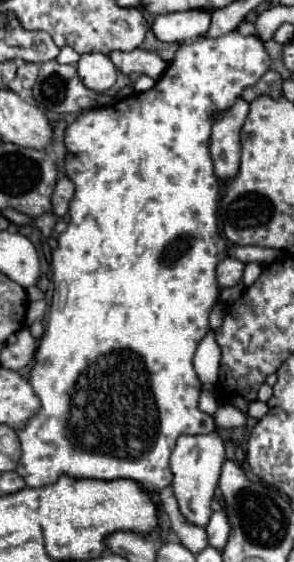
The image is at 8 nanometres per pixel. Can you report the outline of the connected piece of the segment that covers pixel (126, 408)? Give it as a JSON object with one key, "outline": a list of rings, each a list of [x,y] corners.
{"outline":[[[232,30],[232,32],[228,32],[228,34],[220,36],[220,38],[198,38],[196,42],[188,42],[188,44],[182,44],[182,46],[178,48],[176,58],[170,62],[168,70],[162,74],[162,78],[156,82],[154,88],[150,88],[148,92],[132,94],[132,96],[128,96],[128,98],[124,98],[124,100],[120,100],[120,102],[116,102],[116,104],[112,104],[112,106],[92,108],[92,110],[80,114],[80,116],[70,124],[70,128],[66,130],[66,140],[64,140],[64,142],[66,142],[68,154],[72,154],[72,156],[66,158],[64,168],[66,168],[66,176],[68,176],[68,178],[74,182],[74,186],[76,186],[76,194],[74,194],[74,198],[72,198],[72,202],[70,202],[70,224],[68,224],[68,228],[60,234],[60,238],[58,238],[60,246],[58,246],[58,248],[54,250],[54,254],[52,254],[52,282],[54,282],[52,304],[50,304],[50,314],[48,314],[46,330],[44,330],[44,336],[42,336],[40,342],[38,342],[38,348],[36,348],[36,354],[34,354],[34,366],[32,366],[30,378],[28,378],[28,382],[32,384],[34,392],[36,392],[38,398],[40,398],[40,408],[38,408],[38,412],[24,424],[24,428],[18,430],[18,438],[20,438],[20,444],[22,444],[22,458],[20,458],[20,462],[18,462],[16,472],[26,480],[26,486],[30,486],[30,488],[46,486],[46,484],[56,482],[60,474],[68,474],[68,476],[74,476],[74,478],[98,478],[98,480],[132,478],[132,480],[140,482],[146,490],[150,490],[150,492],[160,492],[162,488],[166,488],[166,486],[172,484],[170,454],[172,454],[172,450],[174,450],[176,438],[178,438],[180,434],[208,434],[208,432],[212,432],[212,430],[216,428],[212,416],[208,416],[208,414],[204,414],[204,412],[198,410],[198,396],[200,396],[202,386],[200,386],[200,380],[198,380],[198,376],[196,376],[196,372],[194,372],[194,366],[192,366],[192,358],[194,358],[194,354],[196,354],[196,348],[198,348],[200,340],[206,336],[206,332],[208,332],[208,328],[210,328],[210,326],[208,326],[208,314],[210,314],[210,310],[212,310],[212,306],[216,304],[218,294],[220,294],[220,288],[218,288],[218,282],[216,282],[216,264],[226,258],[226,248],[228,248],[226,240],[218,234],[218,224],[216,224],[216,208],[218,208],[218,200],[220,200],[220,184],[218,184],[218,180],[216,180],[216,176],[214,176],[212,160],[210,160],[210,152],[208,152],[208,138],[210,138],[210,128],[212,128],[210,116],[212,116],[214,112],[218,112],[218,110],[230,108],[230,106],[238,100],[240,92],[242,92],[246,86],[254,86],[254,84],[262,78],[262,74],[268,70],[268,66],[270,66],[270,58],[268,58],[268,54],[266,54],[266,50],[264,50],[264,44],[262,44],[262,40],[260,40],[258,36],[242,36],[238,30]]]}

